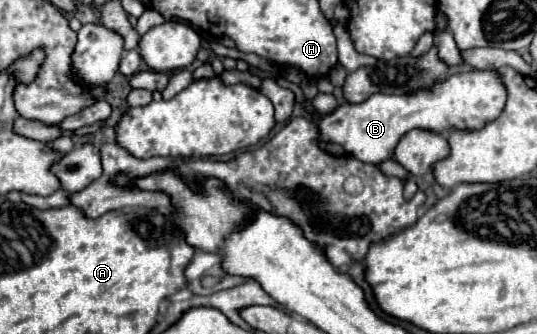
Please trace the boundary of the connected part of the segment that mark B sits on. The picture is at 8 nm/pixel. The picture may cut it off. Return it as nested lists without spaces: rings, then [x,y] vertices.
[[[469,71],[469,73],[461,73],[461,75],[451,75],[447,81],[437,83],[433,89],[429,91],[419,91],[413,95],[383,95],[383,93],[375,93],[371,95],[367,101],[363,103],[343,103],[339,105],[333,113],[329,115],[321,115],[321,119],[317,121],[317,129],[319,129],[319,141],[323,143],[337,143],[343,145],[345,151],[349,155],[353,155],[355,159],[363,161],[363,163],[381,163],[385,159],[391,159],[393,155],[393,147],[397,145],[397,141],[411,129],[421,127],[421,129],[431,129],[435,133],[443,133],[451,127],[455,129],[479,129],[485,123],[497,119],[505,107],[505,87],[499,81],[495,71]]]

